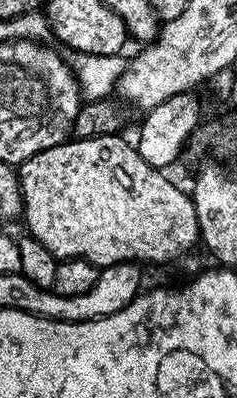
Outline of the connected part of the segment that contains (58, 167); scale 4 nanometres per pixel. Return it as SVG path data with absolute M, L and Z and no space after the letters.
M120 134L90 139L70 138L51 149L35 153L19 164L23 220L28 234L35 236L58 261L86 259L98 269L116 263L169 263L185 255L201 238L199 217L195 217L193 196L176 187L166 172L153 167L137 152L136 146Z

